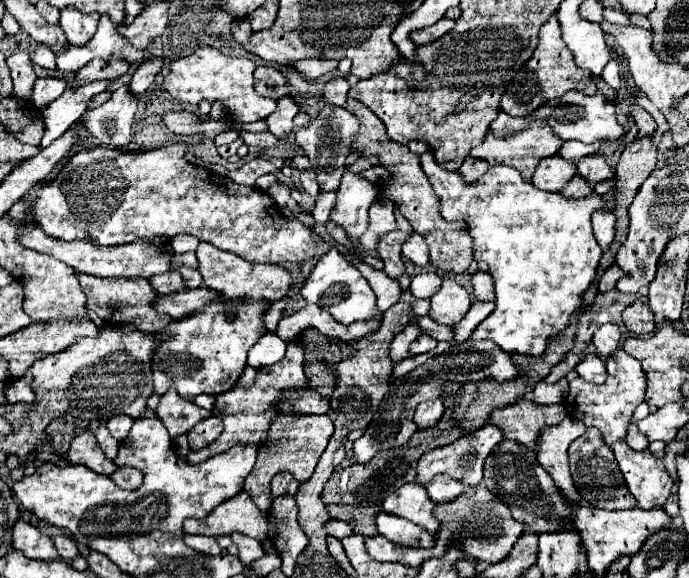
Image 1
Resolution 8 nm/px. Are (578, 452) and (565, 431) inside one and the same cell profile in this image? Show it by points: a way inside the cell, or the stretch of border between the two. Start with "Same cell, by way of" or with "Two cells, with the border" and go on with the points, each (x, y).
Two cells, with the border (582, 500), (571, 475), (568, 448), (575, 439), (578, 439), (585, 433), (586, 428)

